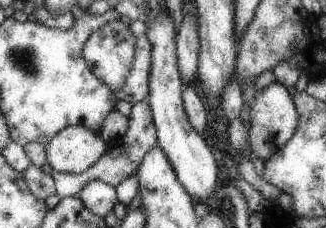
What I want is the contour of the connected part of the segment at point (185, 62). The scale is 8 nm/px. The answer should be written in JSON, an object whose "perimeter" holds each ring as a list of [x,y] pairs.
{"perimeter":[[[183,17],[177,35],[177,68],[180,70],[181,84],[193,84],[197,75],[197,63],[200,53],[200,39],[196,34],[193,17]]]}

